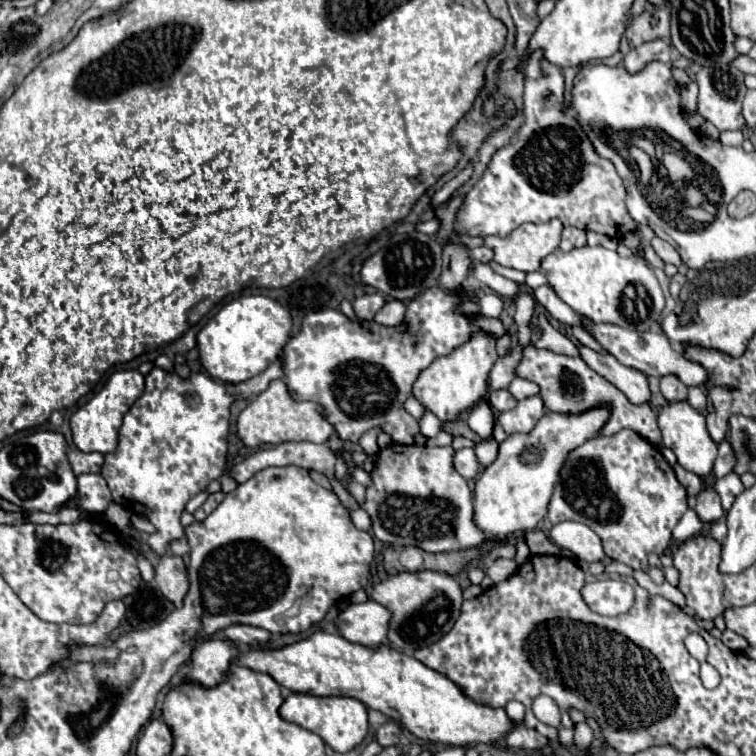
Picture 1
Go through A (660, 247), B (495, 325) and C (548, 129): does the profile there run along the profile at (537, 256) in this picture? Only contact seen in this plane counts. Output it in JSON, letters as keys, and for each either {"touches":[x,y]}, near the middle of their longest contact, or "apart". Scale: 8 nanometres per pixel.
{"A":"apart","B":"apart","C":{"touches":[527,222]}}

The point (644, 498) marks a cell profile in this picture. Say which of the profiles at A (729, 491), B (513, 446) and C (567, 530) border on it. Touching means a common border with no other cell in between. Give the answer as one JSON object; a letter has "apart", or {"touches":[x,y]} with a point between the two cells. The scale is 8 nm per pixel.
{"A":"apart","B":{"touches":[562,467]},"C":{"touches":[586,526]}}

